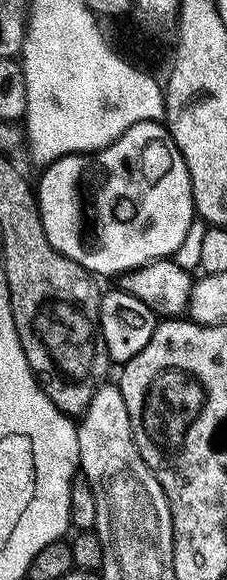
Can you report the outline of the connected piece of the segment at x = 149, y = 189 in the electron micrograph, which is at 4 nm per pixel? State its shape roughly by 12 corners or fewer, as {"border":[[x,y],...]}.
{"border":[[163,122],[67,155],[46,237],[93,277],[172,259],[198,219]]}

